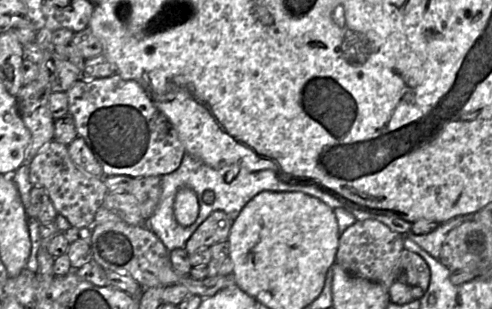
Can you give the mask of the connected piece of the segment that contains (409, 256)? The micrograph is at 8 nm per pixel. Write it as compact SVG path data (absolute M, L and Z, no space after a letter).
M403 249L382 285L388 289L393 283L416 286L425 293L430 283L430 269L418 254Z

